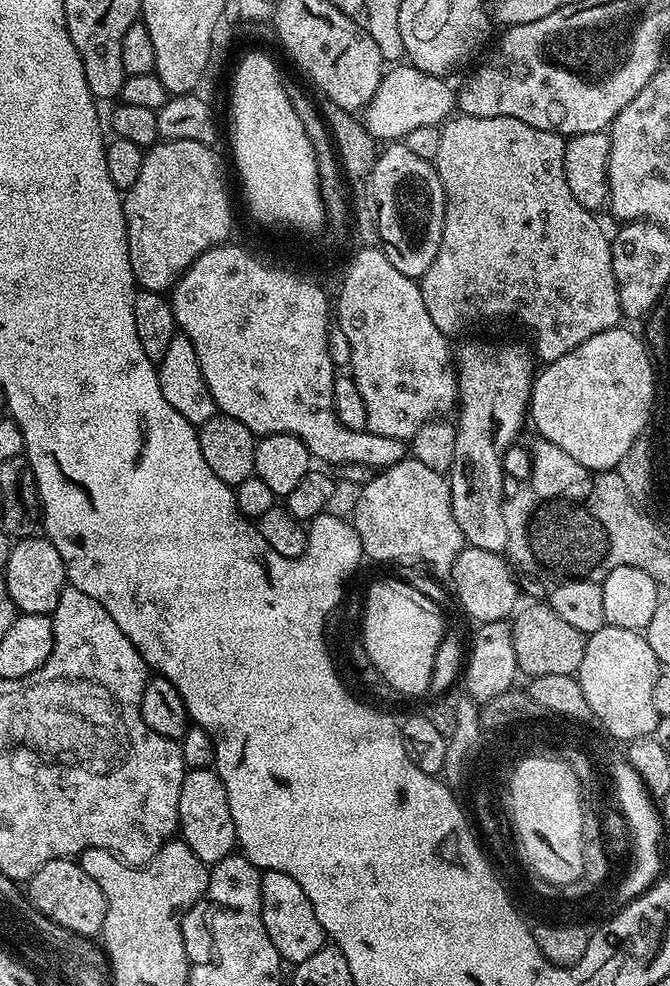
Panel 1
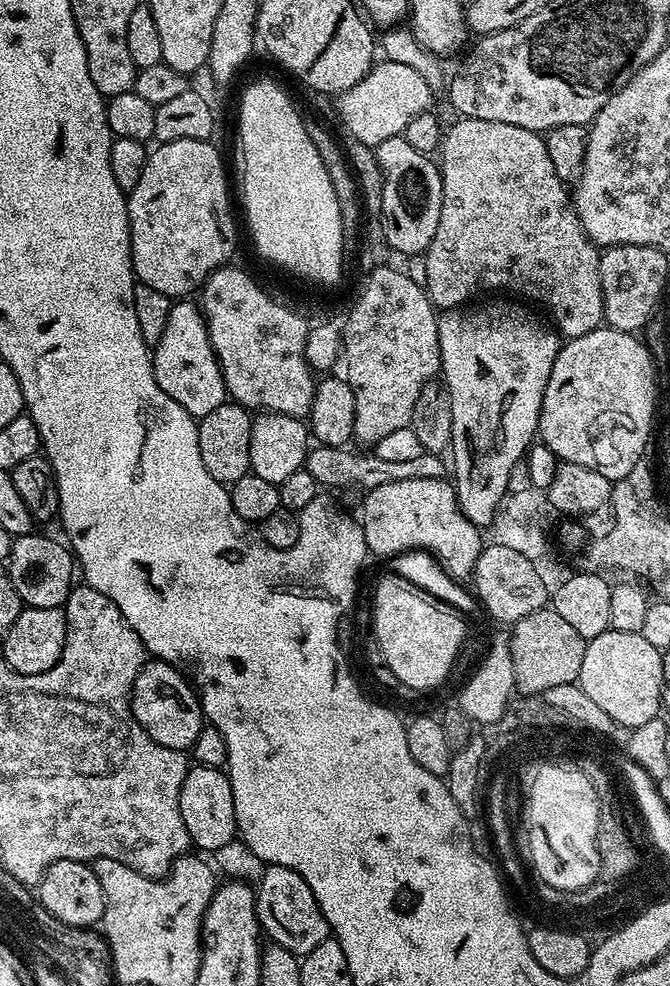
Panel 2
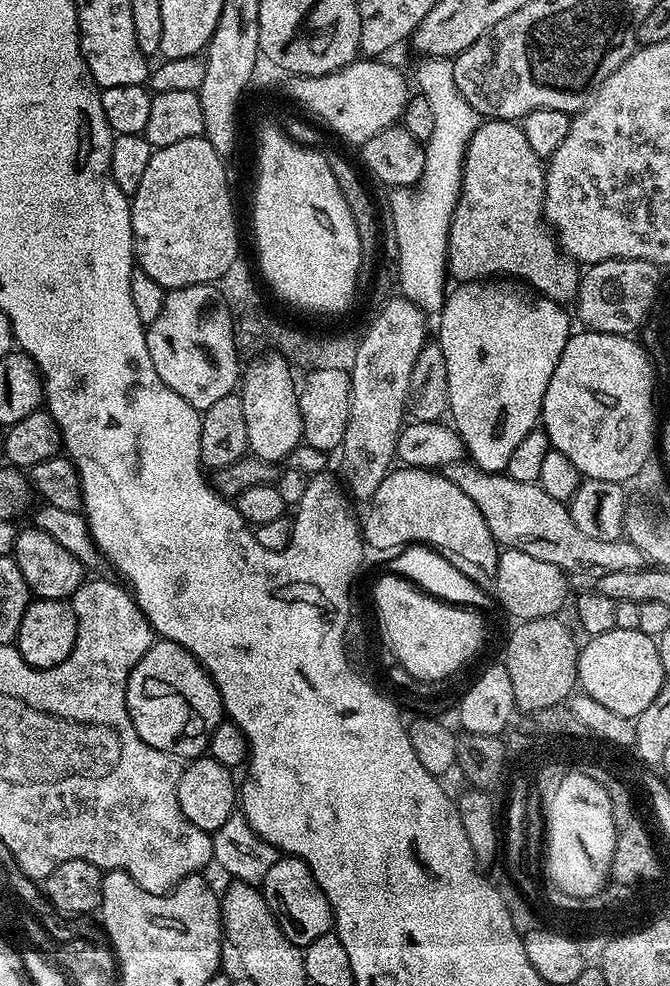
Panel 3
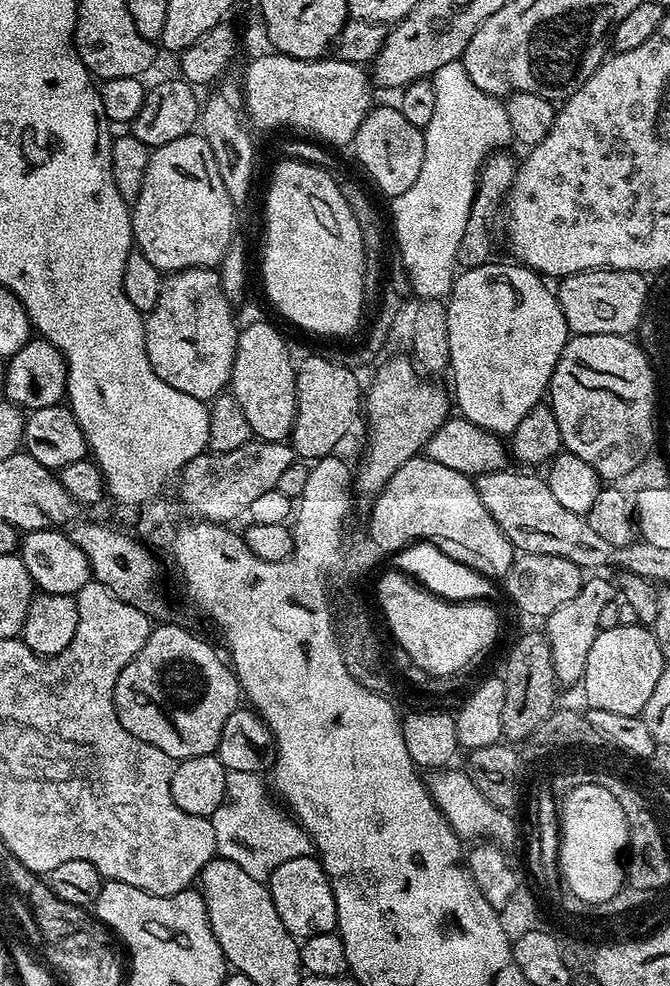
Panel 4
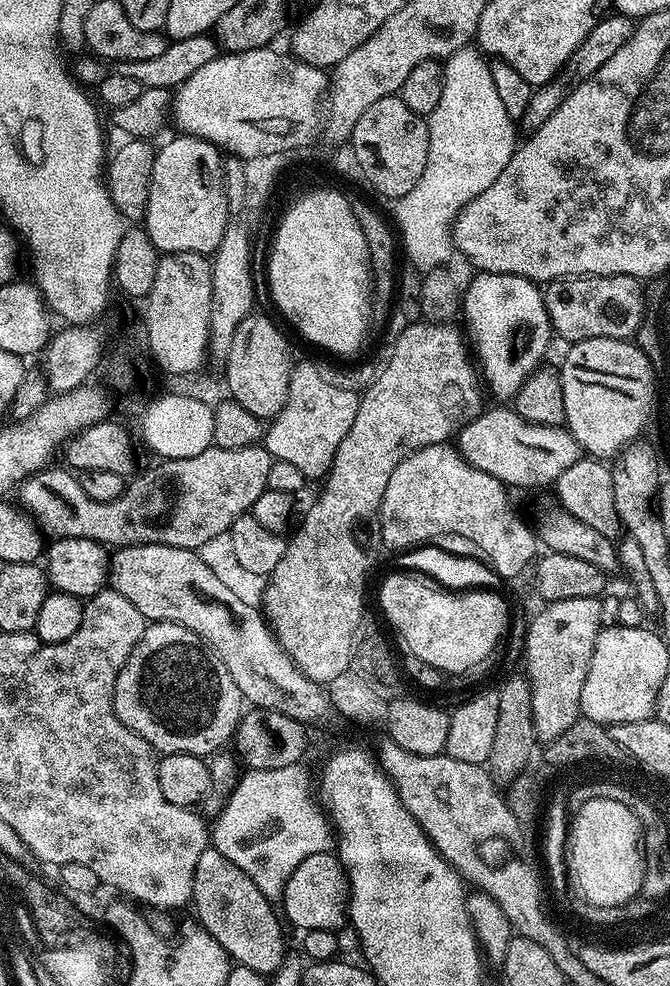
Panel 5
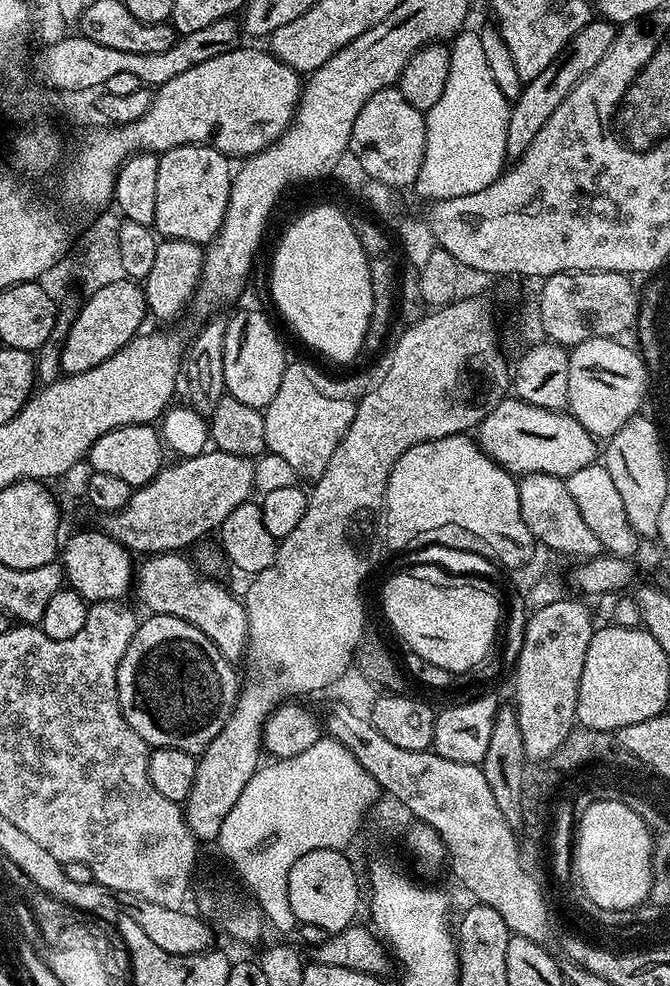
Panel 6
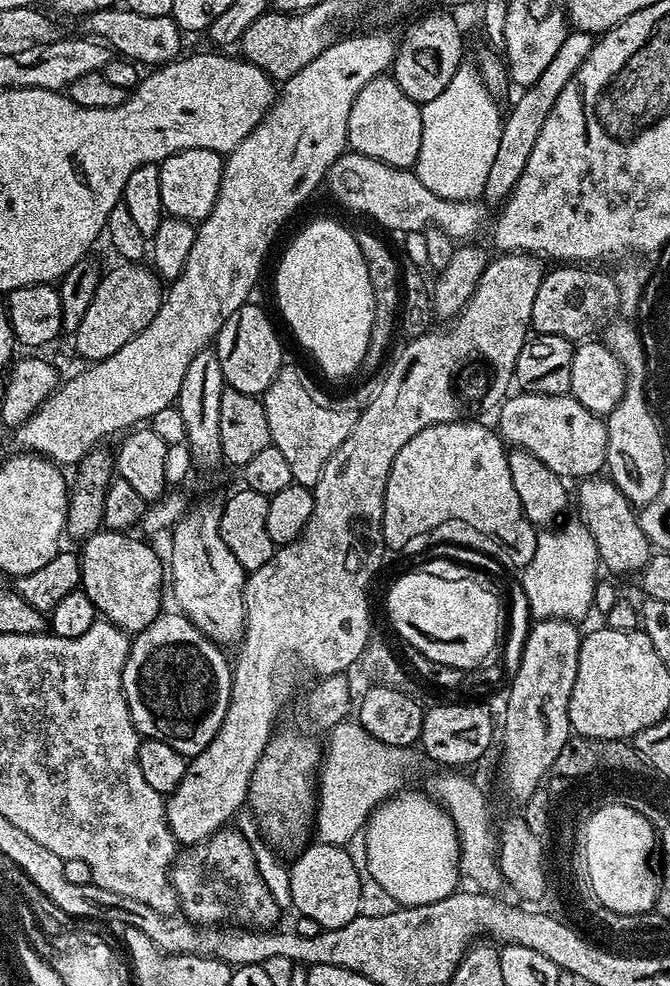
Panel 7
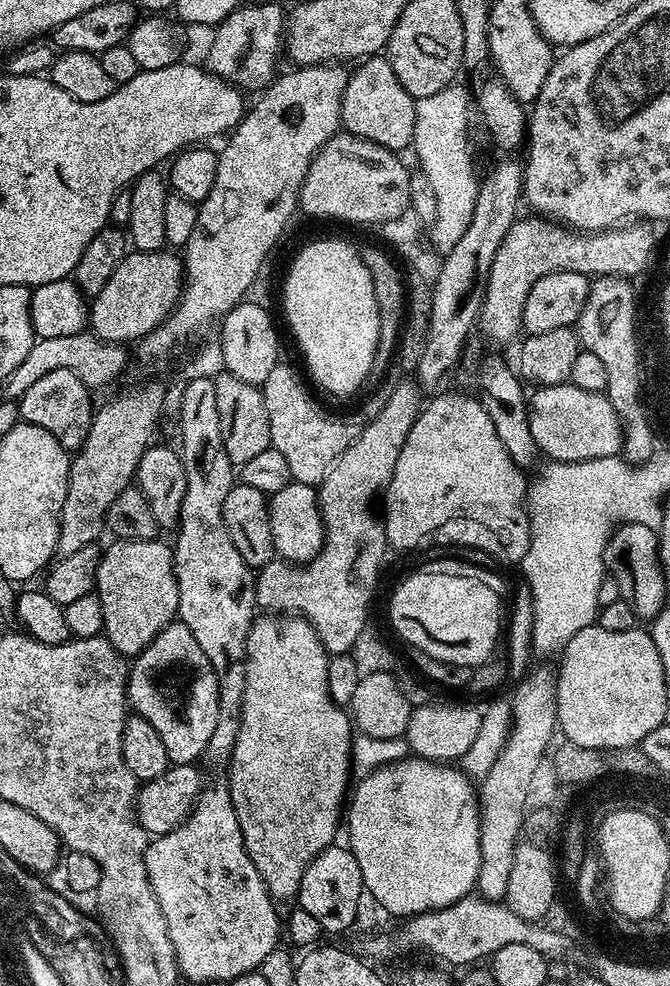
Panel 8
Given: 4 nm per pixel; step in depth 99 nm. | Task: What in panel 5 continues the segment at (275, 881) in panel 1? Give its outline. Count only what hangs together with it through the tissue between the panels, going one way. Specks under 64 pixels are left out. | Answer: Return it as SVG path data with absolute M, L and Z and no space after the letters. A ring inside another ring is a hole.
M331 851L311 854L294 870L286 882L282 897L282 916L294 927L304 932L330 930L336 932L345 927L348 915L348 876L340 864L339 856Z

